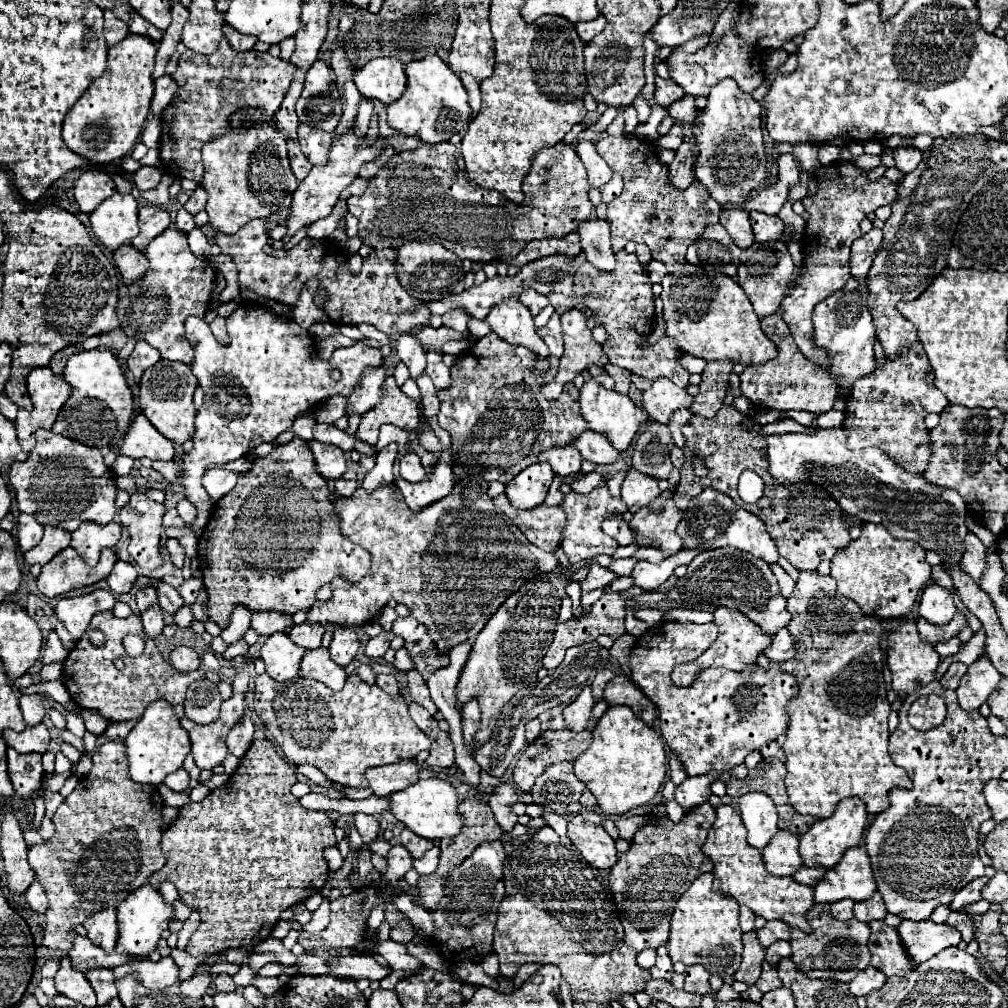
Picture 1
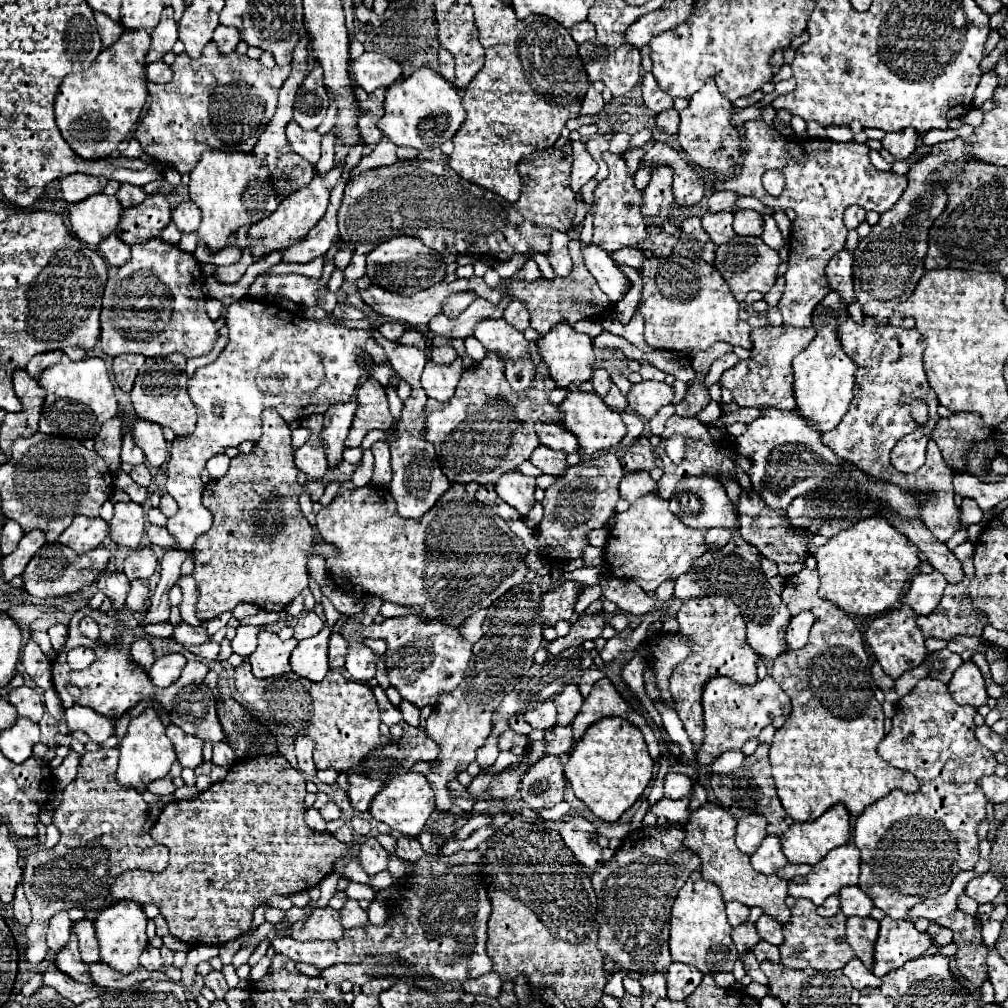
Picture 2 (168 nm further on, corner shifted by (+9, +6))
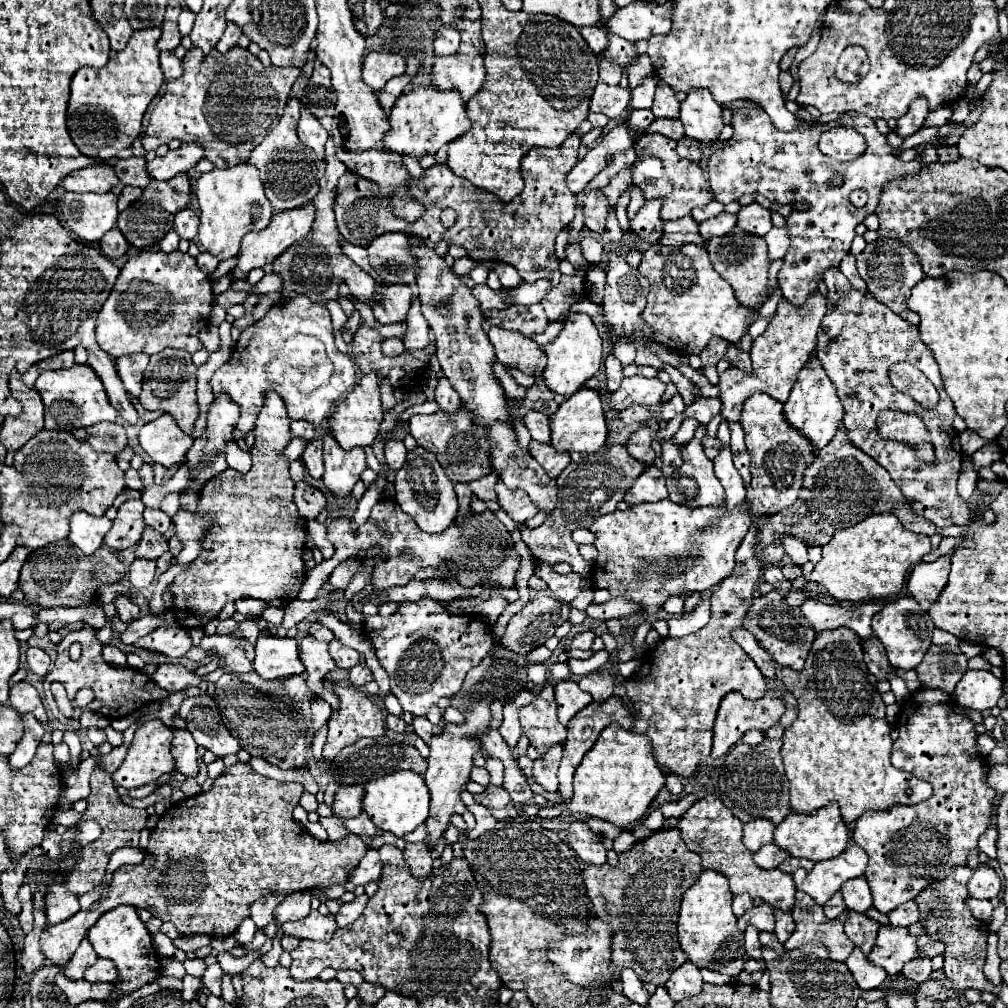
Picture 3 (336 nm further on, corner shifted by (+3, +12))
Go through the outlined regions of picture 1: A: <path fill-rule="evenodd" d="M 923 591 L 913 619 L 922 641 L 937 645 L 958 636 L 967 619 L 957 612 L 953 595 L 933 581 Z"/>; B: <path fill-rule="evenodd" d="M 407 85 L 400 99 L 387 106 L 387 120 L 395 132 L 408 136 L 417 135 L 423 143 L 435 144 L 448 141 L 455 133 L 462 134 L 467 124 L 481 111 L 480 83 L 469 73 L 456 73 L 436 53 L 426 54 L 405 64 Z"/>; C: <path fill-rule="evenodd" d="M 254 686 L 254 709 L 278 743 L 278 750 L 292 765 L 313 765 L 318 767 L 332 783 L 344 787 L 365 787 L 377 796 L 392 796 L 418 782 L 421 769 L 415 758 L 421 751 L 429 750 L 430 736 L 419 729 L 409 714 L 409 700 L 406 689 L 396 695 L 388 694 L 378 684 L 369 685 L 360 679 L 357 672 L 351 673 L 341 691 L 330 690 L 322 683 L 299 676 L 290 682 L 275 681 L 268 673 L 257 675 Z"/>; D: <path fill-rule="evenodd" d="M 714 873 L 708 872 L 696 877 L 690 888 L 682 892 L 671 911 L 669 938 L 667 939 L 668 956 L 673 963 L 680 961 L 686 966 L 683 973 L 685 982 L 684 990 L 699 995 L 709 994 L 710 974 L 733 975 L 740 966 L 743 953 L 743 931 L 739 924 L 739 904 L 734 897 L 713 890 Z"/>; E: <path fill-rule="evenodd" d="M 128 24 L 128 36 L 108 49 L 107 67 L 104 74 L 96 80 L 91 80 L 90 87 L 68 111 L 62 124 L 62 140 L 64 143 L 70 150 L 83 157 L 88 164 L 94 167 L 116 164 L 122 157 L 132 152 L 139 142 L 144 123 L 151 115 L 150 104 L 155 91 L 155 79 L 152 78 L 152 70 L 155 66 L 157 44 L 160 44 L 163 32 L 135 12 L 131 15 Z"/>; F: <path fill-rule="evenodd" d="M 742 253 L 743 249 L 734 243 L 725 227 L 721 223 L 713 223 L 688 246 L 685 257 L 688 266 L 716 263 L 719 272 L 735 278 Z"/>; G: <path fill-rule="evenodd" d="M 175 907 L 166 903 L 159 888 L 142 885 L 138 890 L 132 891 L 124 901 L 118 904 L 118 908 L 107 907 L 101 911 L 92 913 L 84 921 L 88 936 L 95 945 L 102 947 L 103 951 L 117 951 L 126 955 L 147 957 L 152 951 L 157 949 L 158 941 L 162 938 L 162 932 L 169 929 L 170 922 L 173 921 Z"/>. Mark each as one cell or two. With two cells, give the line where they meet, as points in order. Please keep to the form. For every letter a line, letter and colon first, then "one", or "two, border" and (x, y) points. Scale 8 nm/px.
A: two, border (956, 611), (944, 626), (934, 625), (918, 614), (916, 615)
B: two, border (457, 73), (466, 91), (467, 103), (470, 108), (468, 118), (470, 120)
C: two, border (414, 760), (411, 758), (398, 758), (387, 763), (371, 766), (365, 772), (368, 788)
D: two, border (687, 966), (699, 963), (710, 973)
E: two, border (129, 34), (143, 34), (156, 44)
F: one
G: two, border (117, 908), (118, 936), (115, 949)

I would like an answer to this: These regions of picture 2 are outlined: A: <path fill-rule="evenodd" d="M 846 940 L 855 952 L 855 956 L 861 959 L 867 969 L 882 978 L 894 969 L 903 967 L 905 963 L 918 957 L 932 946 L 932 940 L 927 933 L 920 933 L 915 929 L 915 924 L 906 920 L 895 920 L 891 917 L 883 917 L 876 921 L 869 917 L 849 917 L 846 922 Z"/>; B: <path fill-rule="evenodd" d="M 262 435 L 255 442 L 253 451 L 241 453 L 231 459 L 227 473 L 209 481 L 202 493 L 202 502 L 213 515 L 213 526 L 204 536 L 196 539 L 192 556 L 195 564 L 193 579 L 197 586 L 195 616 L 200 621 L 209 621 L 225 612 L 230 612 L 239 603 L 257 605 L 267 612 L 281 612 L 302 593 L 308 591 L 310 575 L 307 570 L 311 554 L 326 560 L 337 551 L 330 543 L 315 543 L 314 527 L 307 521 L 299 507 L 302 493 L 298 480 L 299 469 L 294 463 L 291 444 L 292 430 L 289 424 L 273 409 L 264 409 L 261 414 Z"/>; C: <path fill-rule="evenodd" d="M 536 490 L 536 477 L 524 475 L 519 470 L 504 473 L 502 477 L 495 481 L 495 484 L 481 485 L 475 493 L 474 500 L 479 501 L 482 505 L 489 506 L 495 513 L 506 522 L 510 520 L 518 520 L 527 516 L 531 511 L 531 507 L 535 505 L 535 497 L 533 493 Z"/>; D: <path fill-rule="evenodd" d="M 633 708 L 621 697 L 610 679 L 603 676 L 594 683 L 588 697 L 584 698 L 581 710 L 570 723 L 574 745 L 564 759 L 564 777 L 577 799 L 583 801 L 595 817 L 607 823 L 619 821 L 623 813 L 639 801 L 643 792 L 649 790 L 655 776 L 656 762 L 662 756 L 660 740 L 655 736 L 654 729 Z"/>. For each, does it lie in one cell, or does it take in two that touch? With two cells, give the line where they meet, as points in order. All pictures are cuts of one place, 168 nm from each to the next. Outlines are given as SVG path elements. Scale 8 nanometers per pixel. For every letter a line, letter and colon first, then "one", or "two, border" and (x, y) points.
A: two, border (878, 921), (873, 945), (871, 969)
B: one
C: two, border (494, 484), (493, 488), (496, 494), (522, 517)
D: two, border (574, 744), (600, 718), (618, 716), (640, 731), (648, 753), (655, 762)

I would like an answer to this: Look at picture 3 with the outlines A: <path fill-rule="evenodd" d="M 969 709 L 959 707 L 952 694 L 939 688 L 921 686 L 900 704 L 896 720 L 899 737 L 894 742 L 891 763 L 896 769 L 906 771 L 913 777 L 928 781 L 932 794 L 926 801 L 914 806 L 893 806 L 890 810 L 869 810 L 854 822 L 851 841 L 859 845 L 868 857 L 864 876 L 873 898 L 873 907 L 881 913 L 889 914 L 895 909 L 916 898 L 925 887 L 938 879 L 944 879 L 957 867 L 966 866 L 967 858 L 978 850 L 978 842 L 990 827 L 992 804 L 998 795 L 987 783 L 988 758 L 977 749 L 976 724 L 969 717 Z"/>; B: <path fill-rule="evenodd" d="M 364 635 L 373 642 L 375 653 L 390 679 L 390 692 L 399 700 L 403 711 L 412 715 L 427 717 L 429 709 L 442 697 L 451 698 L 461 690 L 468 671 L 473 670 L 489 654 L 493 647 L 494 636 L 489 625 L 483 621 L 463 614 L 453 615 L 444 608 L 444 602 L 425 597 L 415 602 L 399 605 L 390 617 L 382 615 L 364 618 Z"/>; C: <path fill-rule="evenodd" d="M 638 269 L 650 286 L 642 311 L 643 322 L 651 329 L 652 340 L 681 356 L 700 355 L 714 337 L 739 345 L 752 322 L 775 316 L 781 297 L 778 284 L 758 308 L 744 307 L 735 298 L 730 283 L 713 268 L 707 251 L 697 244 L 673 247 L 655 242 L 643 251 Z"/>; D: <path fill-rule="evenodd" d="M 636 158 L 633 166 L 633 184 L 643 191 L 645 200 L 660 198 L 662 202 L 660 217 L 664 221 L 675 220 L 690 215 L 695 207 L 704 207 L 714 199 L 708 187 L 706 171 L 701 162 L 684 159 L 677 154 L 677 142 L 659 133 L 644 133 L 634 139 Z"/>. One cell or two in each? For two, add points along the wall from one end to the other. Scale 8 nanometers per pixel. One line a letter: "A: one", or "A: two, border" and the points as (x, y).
A: one
B: one
C: one
D: one

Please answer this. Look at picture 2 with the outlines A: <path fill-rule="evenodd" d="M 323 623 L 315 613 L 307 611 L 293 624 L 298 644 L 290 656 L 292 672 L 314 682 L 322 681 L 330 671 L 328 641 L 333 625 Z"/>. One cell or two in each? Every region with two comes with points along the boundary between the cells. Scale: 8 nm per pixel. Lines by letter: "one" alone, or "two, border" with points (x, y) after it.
A: two, border (324, 625), (315, 636), (301, 639), (298, 642)

